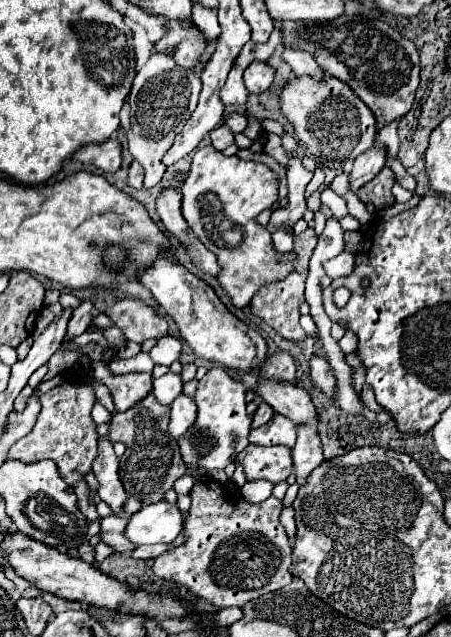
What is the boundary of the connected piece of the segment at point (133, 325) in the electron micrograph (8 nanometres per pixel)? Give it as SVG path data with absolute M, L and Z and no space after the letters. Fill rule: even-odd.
M123 298L105 310L113 326L117 326L123 336L131 342L143 344L149 338L161 338L167 334L167 320L159 316L151 306L141 300Z

